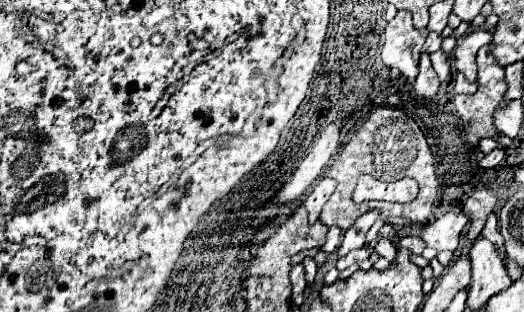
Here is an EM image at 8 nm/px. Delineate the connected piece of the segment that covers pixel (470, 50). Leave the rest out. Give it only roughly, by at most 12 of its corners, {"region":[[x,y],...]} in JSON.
{"region":[[476,30],[454,48],[454,64],[476,82],[476,54],[492,32]]}

